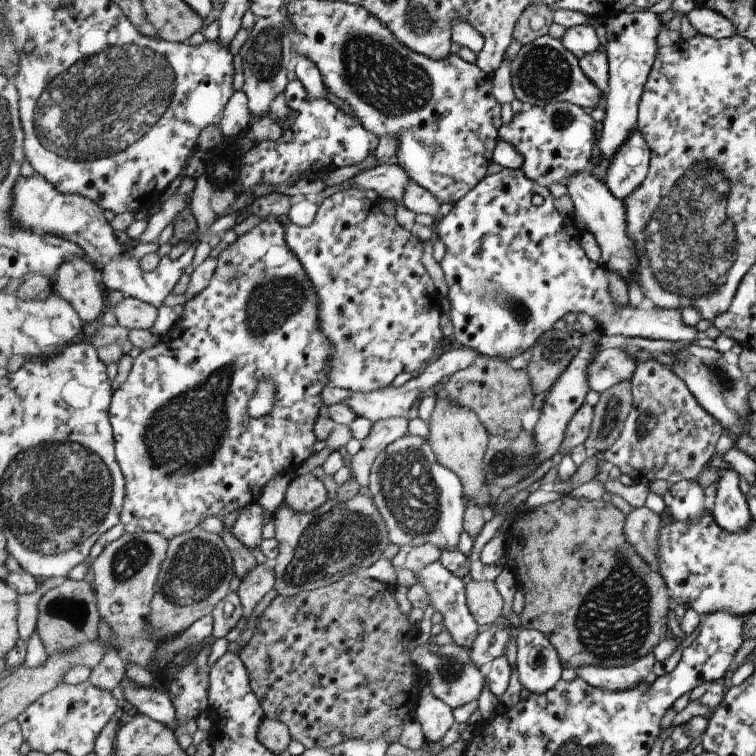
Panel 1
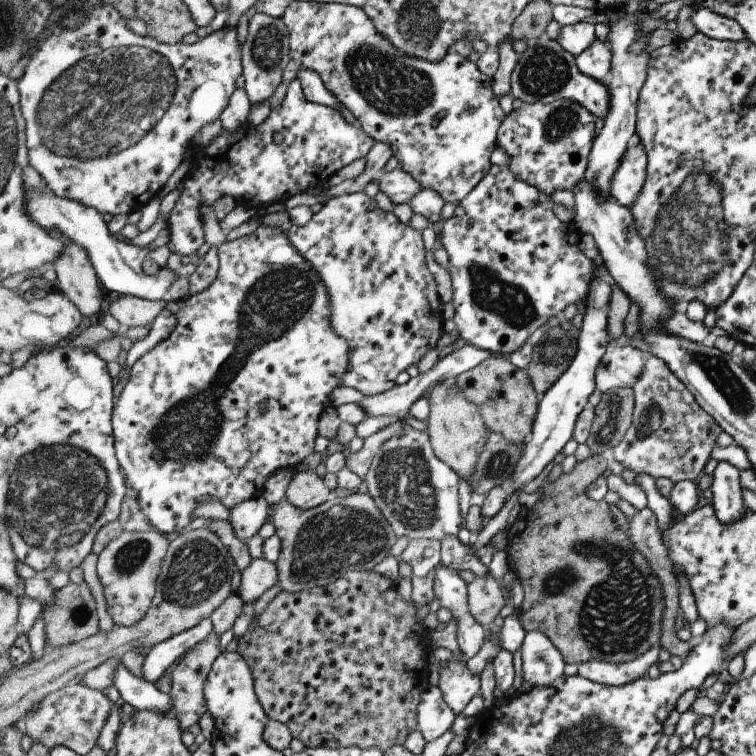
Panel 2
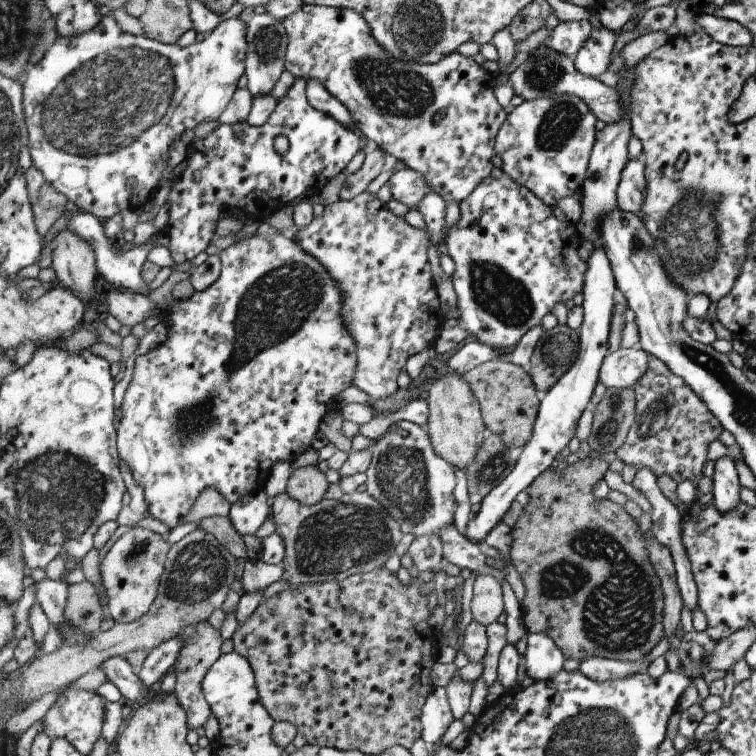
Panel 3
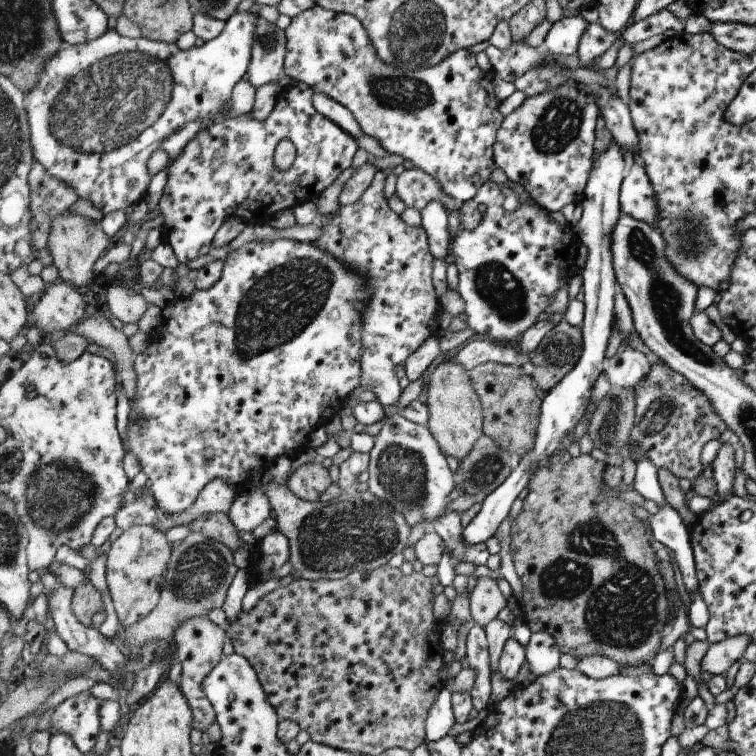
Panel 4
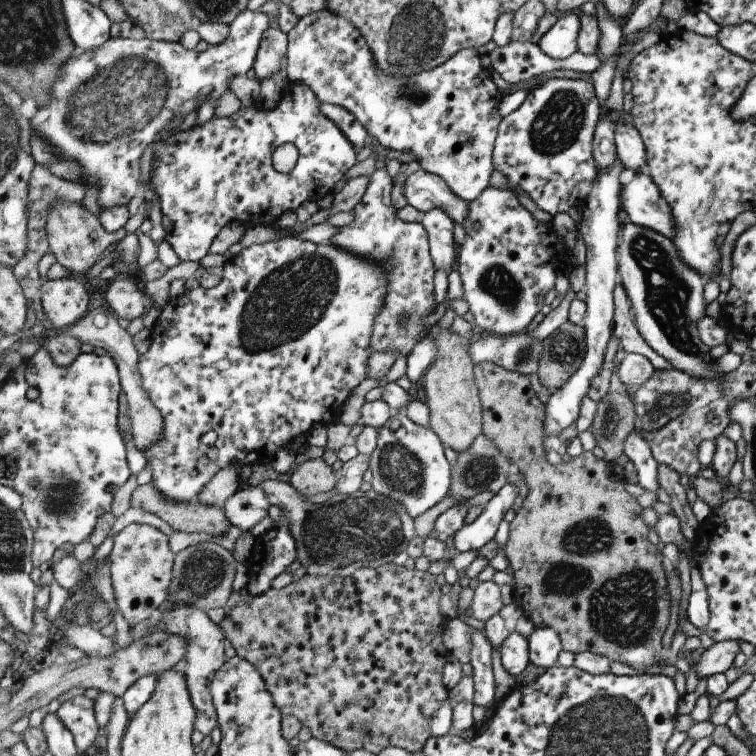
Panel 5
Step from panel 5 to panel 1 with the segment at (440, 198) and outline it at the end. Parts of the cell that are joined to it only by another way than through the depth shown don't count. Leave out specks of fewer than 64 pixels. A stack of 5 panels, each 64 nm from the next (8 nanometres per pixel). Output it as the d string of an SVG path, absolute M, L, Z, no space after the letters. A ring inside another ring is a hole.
M382 164L372 167L349 179L345 184L355 184L365 190L374 190L379 197L402 204L411 176L401 166Z

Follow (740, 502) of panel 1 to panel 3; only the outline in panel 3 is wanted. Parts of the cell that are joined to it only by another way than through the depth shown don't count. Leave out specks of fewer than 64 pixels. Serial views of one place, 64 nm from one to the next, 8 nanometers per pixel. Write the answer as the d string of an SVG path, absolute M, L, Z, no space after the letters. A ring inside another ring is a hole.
M733 455L721 456L714 463L712 503L719 512L729 514L739 502L739 483Z

